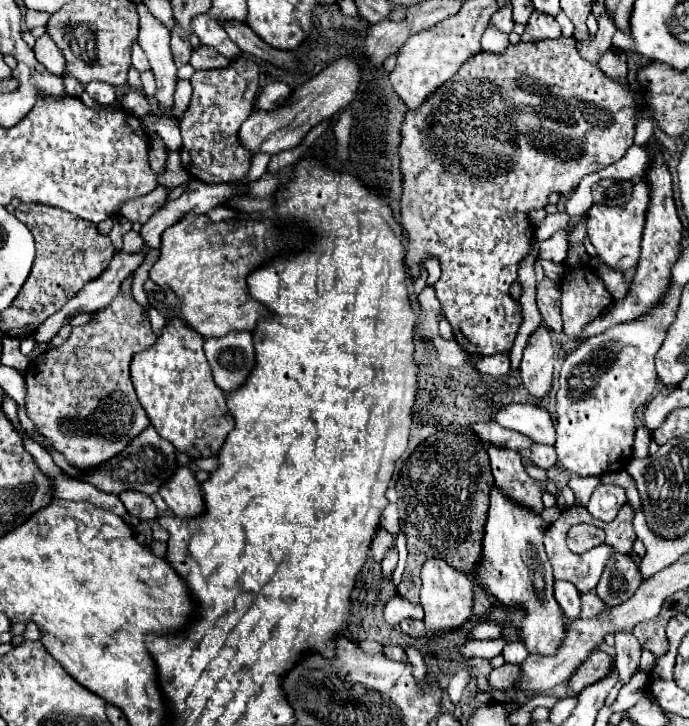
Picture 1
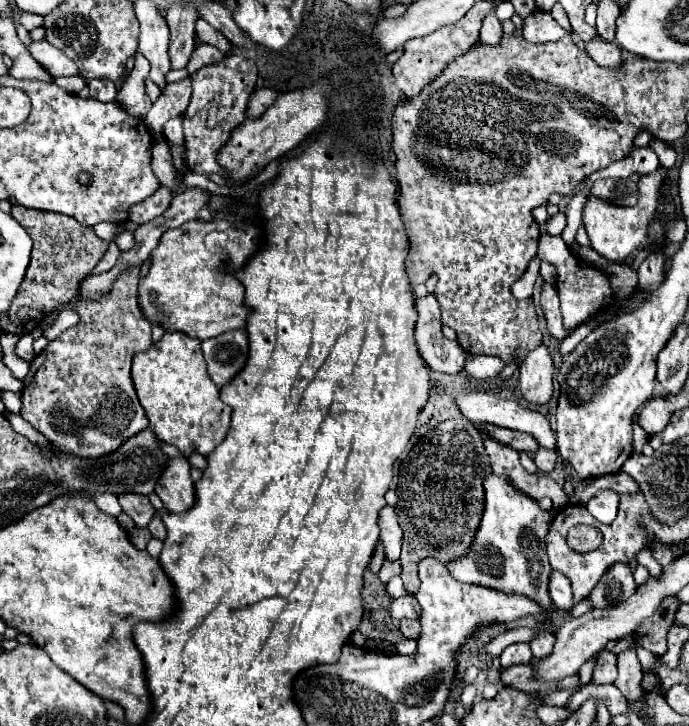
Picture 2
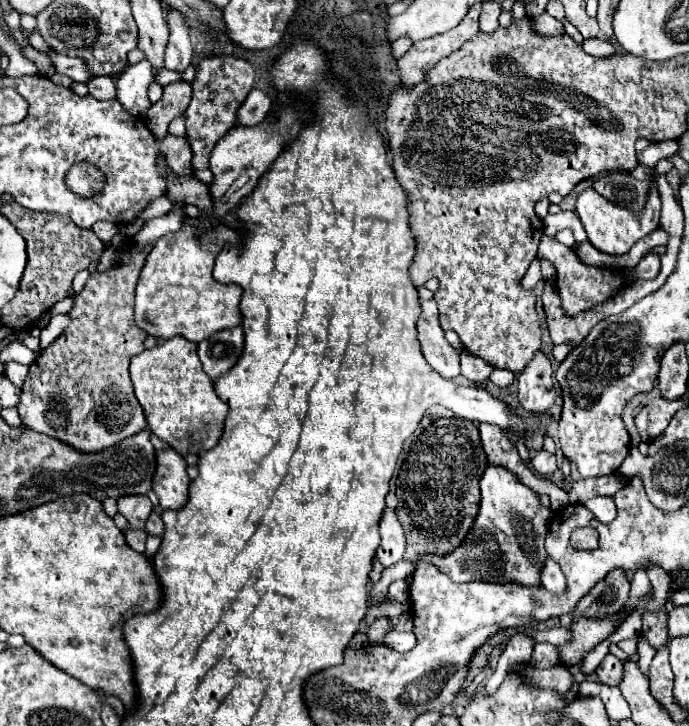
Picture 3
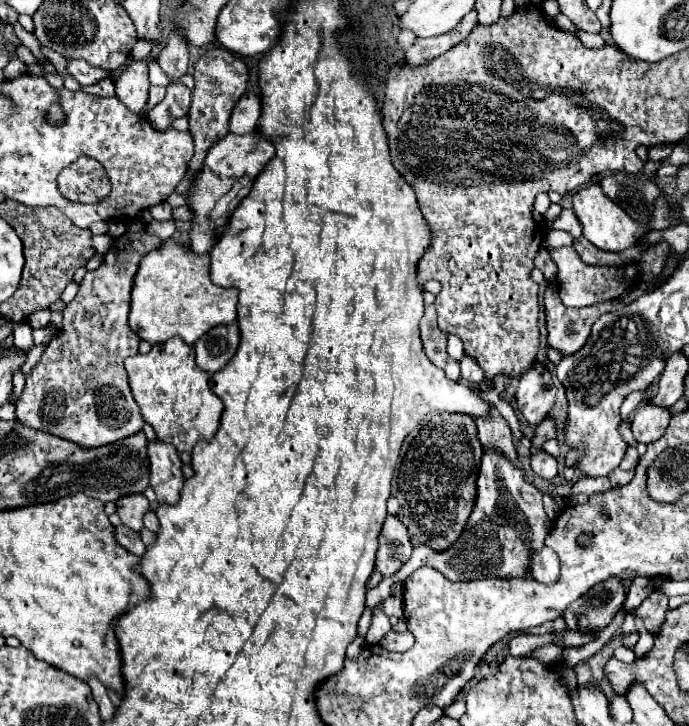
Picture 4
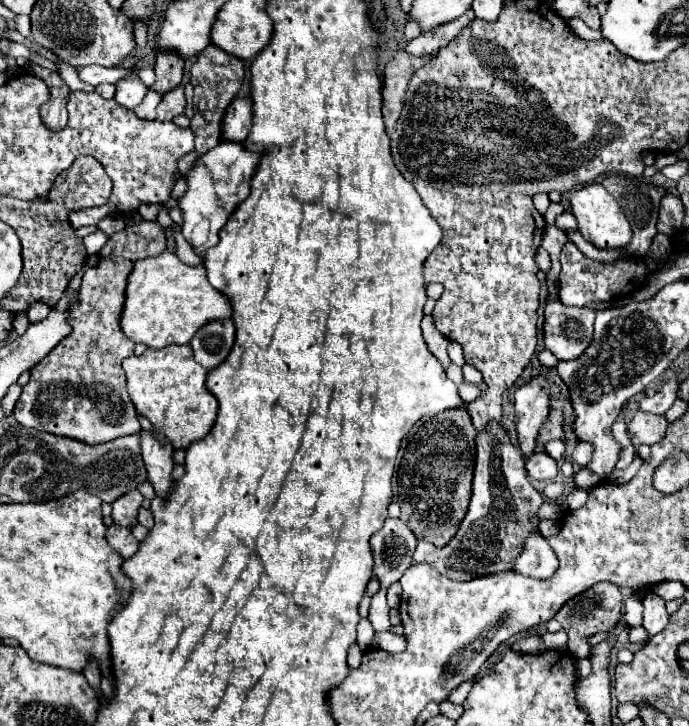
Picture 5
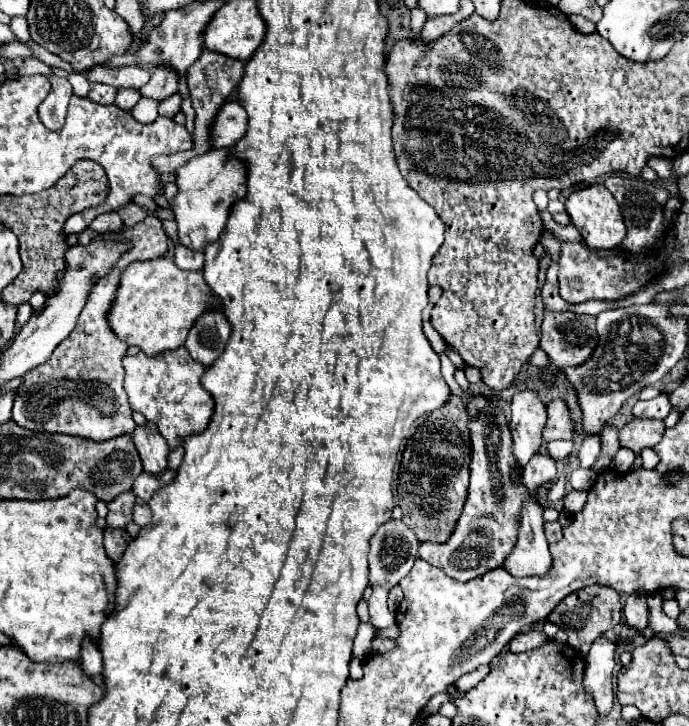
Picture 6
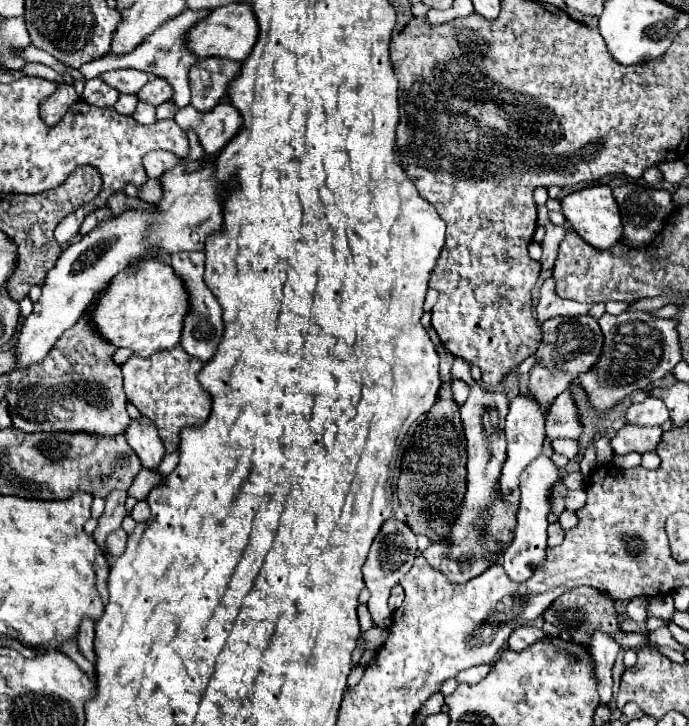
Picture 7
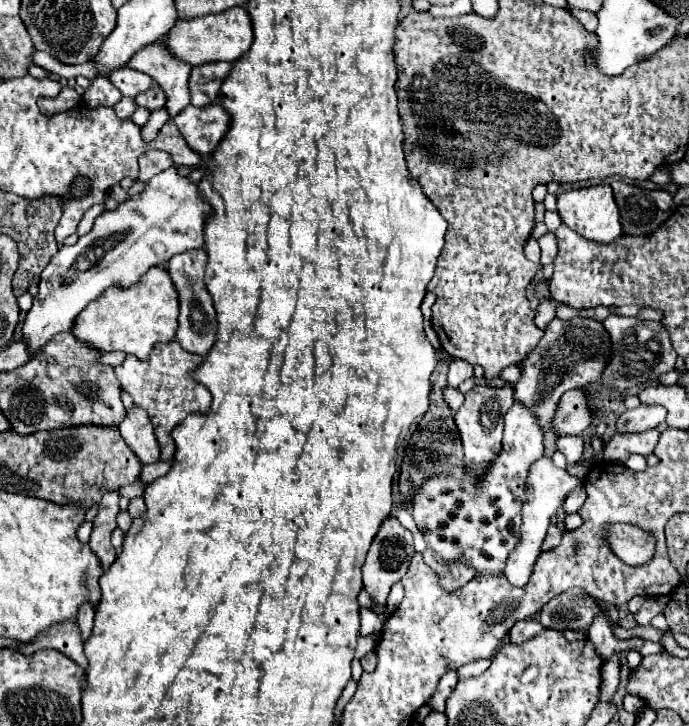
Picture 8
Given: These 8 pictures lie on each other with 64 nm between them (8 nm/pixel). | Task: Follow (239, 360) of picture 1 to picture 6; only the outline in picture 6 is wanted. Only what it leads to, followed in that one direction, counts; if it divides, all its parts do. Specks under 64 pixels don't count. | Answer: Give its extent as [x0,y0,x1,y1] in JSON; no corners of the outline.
[184,312,232,366]

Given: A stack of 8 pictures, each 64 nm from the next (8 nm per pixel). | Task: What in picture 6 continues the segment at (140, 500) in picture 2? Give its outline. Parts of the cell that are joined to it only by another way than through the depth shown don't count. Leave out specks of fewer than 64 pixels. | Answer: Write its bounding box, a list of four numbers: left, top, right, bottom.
[106,492,136,528]

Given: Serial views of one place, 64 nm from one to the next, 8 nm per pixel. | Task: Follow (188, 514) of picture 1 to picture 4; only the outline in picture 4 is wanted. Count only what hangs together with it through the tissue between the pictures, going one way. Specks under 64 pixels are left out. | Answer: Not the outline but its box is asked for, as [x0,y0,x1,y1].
[148,442,184,504]

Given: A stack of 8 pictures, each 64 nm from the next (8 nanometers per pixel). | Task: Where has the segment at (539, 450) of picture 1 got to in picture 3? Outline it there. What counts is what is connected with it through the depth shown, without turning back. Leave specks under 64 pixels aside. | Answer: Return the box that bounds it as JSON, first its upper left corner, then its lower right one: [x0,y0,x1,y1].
[532,450,556,476]

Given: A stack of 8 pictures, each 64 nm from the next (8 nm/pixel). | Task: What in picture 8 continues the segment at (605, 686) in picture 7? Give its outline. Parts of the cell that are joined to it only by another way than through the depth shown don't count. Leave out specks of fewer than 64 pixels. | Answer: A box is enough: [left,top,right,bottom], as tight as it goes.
[588,616,644,662]

